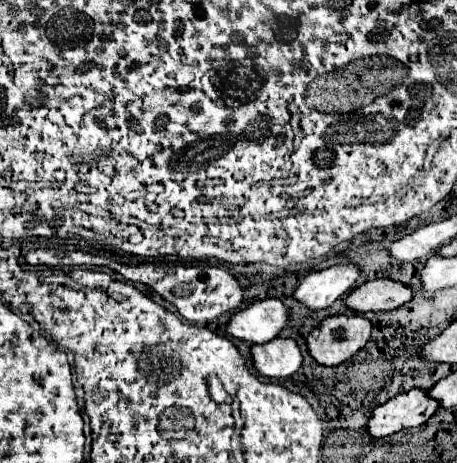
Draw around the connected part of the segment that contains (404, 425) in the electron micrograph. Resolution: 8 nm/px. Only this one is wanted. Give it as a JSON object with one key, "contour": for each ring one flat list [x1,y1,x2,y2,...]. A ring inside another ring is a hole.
{"contour":[[410,389,378,405,368,421,368,433,374,439,392,435,396,431,418,427,438,411,438,403,426,389]]}

